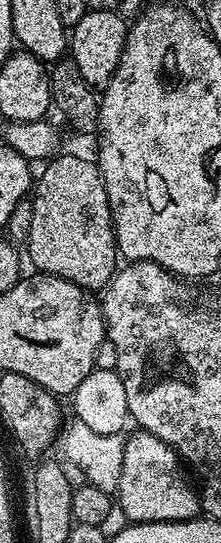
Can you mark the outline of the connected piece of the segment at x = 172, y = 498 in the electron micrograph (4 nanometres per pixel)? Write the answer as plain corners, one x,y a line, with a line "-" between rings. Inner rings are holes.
135,429
133,431
134,435
129,435
126,438
126,443
124,444
124,468
120,468
120,484
116,491
116,505
124,510
124,516
130,524
135,522
187,522
189,518
199,517
200,514
200,494
197,489
194,490
190,487
190,482
186,479
186,474
182,471
182,466
184,467
183,459
178,457
177,452
173,450
171,446
167,444
164,440
160,440
156,436
152,436
147,430

